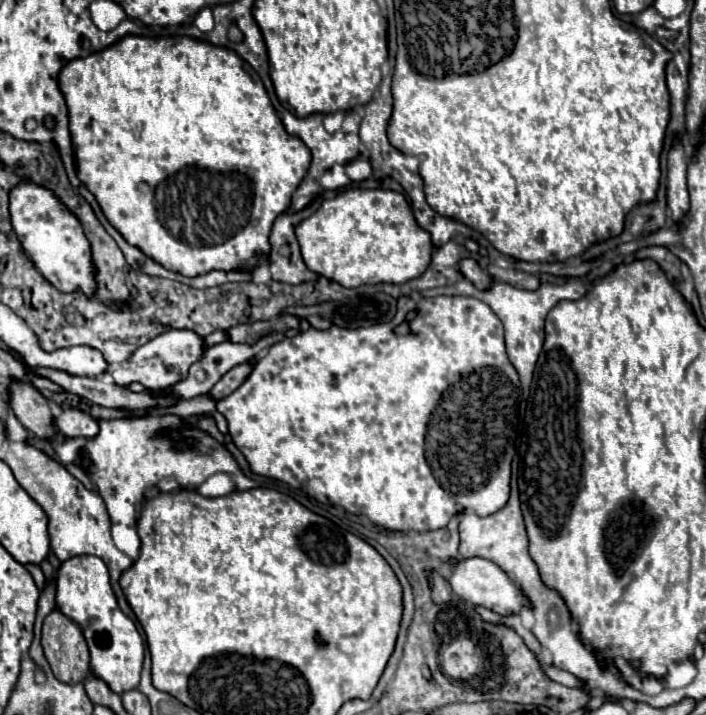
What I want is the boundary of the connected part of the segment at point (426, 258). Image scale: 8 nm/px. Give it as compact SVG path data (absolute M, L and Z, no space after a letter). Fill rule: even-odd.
M346 189L322 201L318 211L294 231L306 267L342 287L406 283L420 277L432 259L430 235L418 227L404 195L396 191Z

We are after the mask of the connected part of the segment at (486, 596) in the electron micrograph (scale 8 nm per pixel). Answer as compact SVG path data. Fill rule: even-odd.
M486 559L456 561L454 569L448 577L448 585L460 599L464 599L472 605L492 609L500 615L520 613L524 607L530 607L530 599L524 595L524 591L516 583L512 583L512 579L498 565L494 565L492 561L486 561Z

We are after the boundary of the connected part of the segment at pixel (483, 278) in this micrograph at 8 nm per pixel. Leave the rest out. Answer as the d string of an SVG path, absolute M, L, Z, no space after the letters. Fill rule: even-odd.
M472 259L460 261L460 271L462 271L462 275L464 275L470 283L474 283L474 287L478 287L480 291L488 291L488 289L490 289L492 277L490 277L484 269L480 269L480 267L476 265L476 261L472 261Z

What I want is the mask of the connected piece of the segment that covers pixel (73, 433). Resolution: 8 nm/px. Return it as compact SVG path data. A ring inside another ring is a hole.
M76 407L60 409L60 413L56 415L56 427L58 433L62 433L62 437L68 439L76 439L76 437L90 439L98 433L98 421Z

